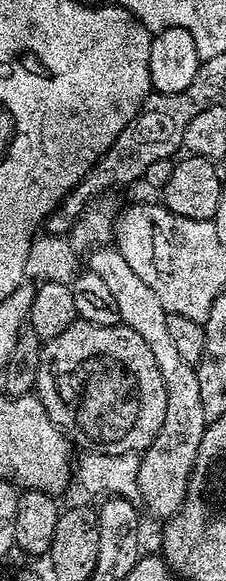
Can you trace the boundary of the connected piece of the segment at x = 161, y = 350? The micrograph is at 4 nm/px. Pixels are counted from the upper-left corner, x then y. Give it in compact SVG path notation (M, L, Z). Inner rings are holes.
M116 247L95 248L88 254L88 272L99 275L103 283L115 298L115 307L119 307L121 321L131 331L143 338L143 343L151 347L151 355L155 355L155 363L159 367L159 375L163 375L165 384L165 418L153 442L144 453L140 454L141 462L137 472L137 491L140 504L153 517L168 519L174 517L185 498L189 476L195 463L195 455L199 451L199 443L205 434L207 418L199 399L199 379L196 368L179 359L179 350L171 340L167 331L167 313L163 303L159 303L155 291L135 275L135 270L127 264L127 259Z

